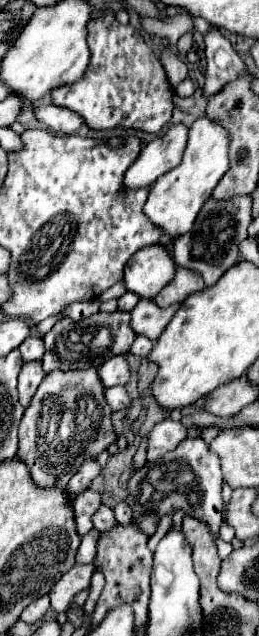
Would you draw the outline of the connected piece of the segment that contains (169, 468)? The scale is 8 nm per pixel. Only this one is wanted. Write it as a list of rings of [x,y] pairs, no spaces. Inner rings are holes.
[[[187,437],[175,451],[163,455],[155,463],[145,463],[131,479],[129,479],[129,495],[127,503],[133,509],[133,519],[139,521],[139,531],[145,535],[153,535],[157,531],[157,523],[153,519],[155,513],[165,515],[173,509],[183,509],[189,515],[203,519],[213,533],[219,533],[221,527],[221,469],[219,457],[209,449],[209,445],[201,437]]]

